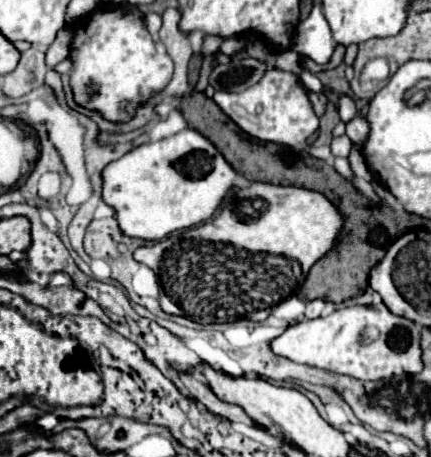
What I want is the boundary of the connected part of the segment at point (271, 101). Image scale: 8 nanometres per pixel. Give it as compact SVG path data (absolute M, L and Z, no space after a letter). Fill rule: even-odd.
M275 67L265 75L265 79L261 79L261 83L245 89L243 93L215 91L213 99L247 135L261 141L303 149L309 135L319 129L319 117L313 111L307 87L293 71L283 71Z

